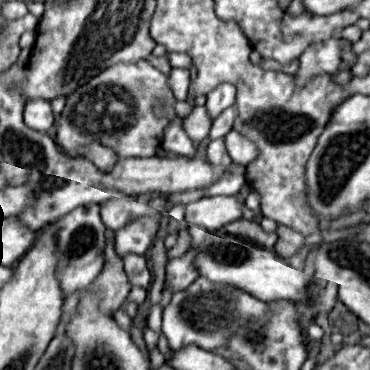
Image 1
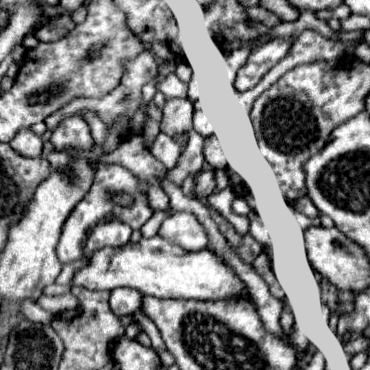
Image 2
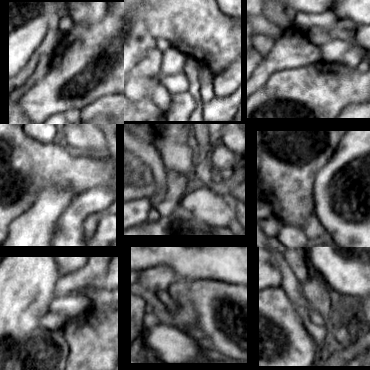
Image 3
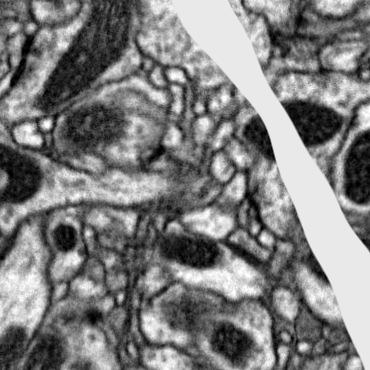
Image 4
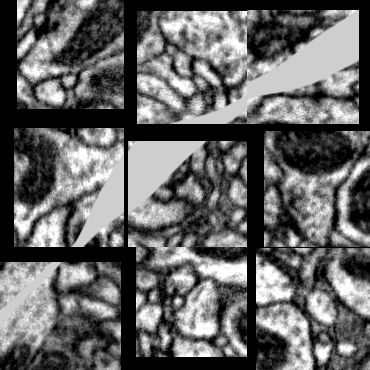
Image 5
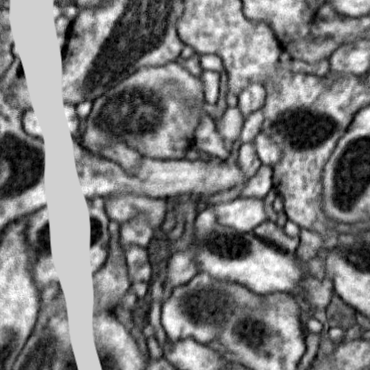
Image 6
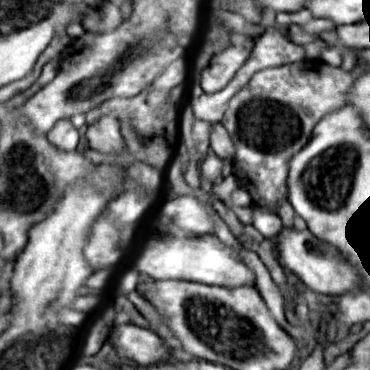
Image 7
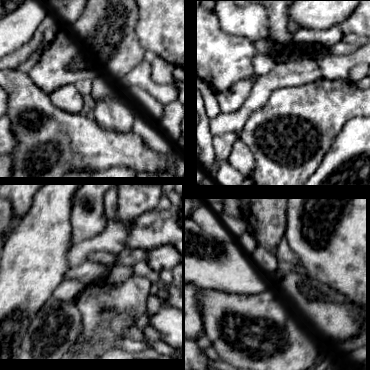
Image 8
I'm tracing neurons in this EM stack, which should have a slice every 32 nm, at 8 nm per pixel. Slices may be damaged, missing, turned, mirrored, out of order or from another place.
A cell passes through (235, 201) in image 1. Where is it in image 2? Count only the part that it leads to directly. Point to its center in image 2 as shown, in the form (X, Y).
(183, 226)

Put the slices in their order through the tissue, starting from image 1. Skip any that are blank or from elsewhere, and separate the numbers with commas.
1, 6, 4, 5, 8, 3, 7, 2

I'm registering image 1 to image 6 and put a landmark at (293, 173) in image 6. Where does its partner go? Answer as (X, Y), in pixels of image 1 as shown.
(269, 170)

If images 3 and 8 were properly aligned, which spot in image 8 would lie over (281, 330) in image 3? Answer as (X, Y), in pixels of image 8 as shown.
(283, 329)

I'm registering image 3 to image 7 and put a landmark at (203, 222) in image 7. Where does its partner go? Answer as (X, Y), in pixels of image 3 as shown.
(216, 215)

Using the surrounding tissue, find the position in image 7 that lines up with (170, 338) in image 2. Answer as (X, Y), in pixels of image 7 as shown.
(171, 320)

